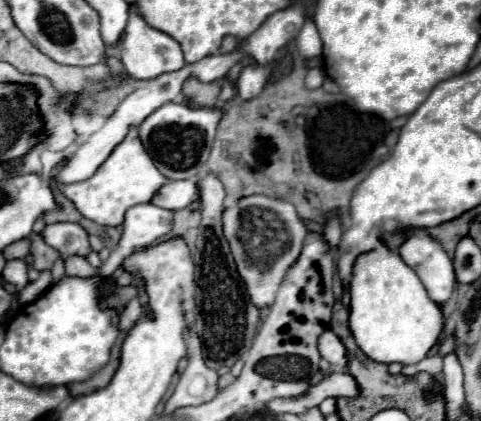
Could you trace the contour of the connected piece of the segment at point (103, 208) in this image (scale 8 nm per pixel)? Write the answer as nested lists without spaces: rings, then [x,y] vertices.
[[[135,126],[129,128],[123,142],[119,142],[109,158],[97,168],[97,172],[83,182],[75,184],[61,184],[55,182],[55,186],[63,192],[65,198],[73,202],[73,206],[89,220],[101,224],[101,226],[119,226],[123,222],[123,214],[129,206],[149,202],[151,196],[167,182],[167,178],[153,166],[153,160],[149,158],[147,150],[141,146],[139,132]]]

